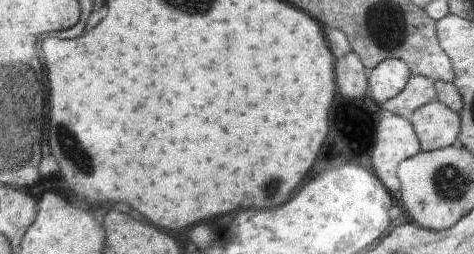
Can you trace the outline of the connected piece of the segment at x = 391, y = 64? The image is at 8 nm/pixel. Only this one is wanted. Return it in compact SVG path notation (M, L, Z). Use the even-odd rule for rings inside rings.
M389 58L370 72L370 94L379 105L402 93L412 72L402 59Z

